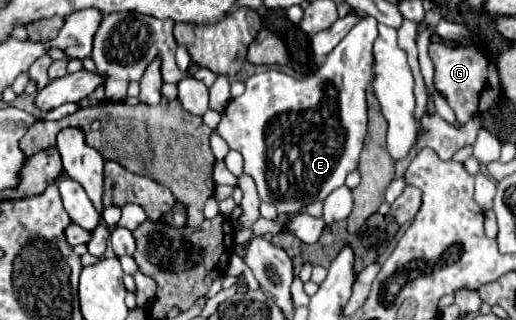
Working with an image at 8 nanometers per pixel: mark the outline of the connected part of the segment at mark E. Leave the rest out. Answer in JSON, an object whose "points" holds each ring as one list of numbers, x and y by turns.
{"points":[[368,16,346,34,332,54,328,54,326,62,316,74,310,74,302,80,280,70,254,74,246,80,246,92,238,98,232,98,222,112,218,134,232,150,238,150,244,156,244,172,254,178,260,200,274,204,278,214,298,214,310,198,326,198,334,188,344,184,344,178,352,170,356,170,362,140,366,136,366,88,372,80,374,40,376,20]]}

